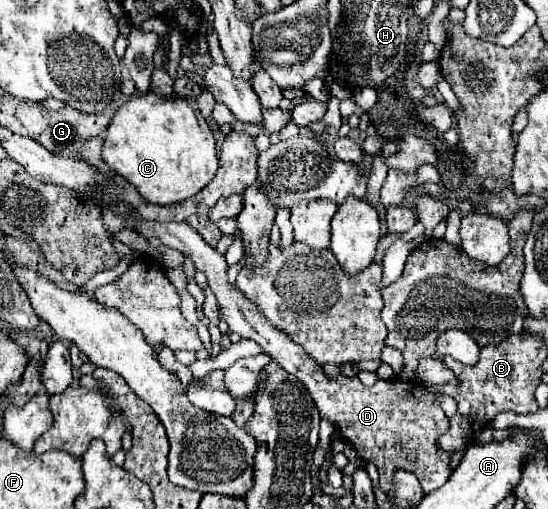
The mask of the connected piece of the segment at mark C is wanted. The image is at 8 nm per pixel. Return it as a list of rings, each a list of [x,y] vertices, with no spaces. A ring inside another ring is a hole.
[[[152,91],[146,95],[132,97],[114,113],[104,135],[102,159],[106,161],[110,171],[124,177],[138,189],[138,193],[146,201],[156,205],[172,205],[196,195],[202,187],[206,187],[206,183],[210,183],[210,179],[216,175],[218,169],[216,141],[206,119],[200,115],[196,101],[178,97],[166,99]]]

